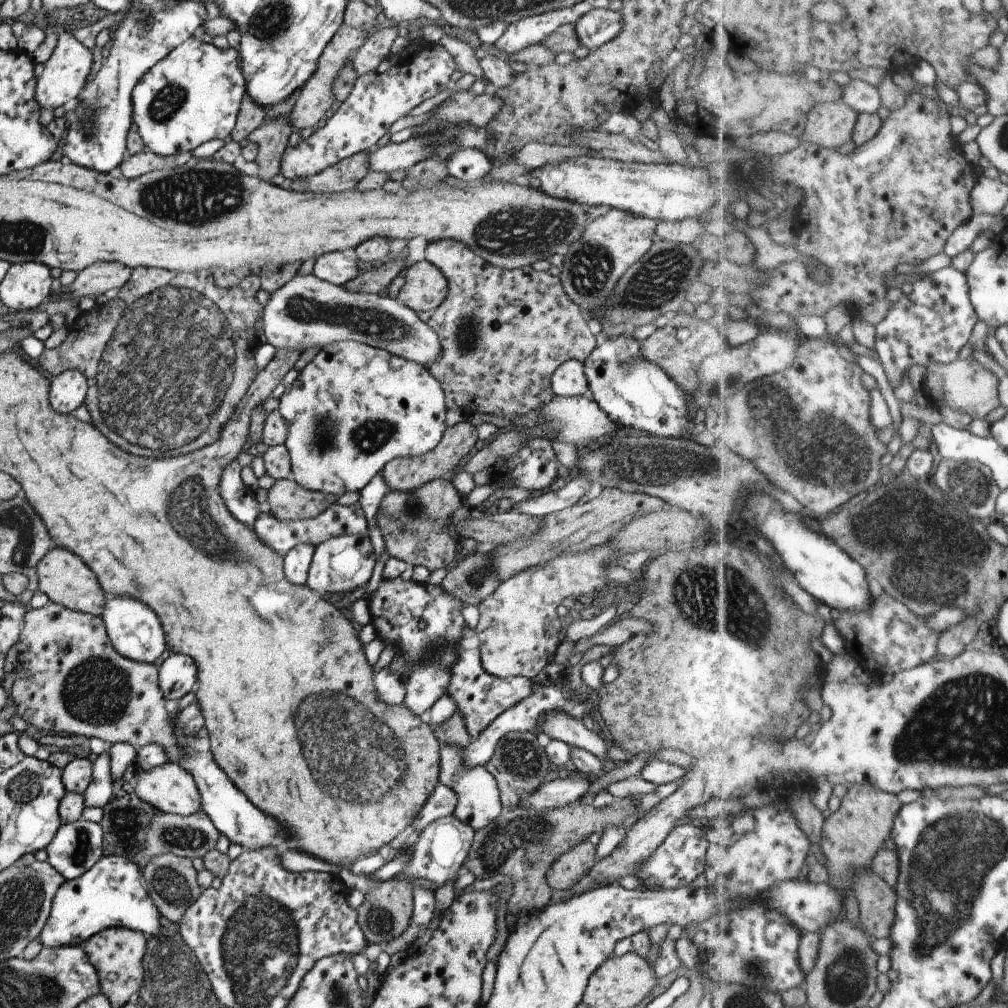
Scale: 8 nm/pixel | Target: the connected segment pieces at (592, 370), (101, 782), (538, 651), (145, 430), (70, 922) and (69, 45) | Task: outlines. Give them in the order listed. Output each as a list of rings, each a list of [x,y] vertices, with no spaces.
[[[626,335],[606,338],[584,360],[589,396],[618,425],[630,426],[659,437],[705,439],[701,420],[689,404],[683,391],[656,363],[643,357],[642,342]]]
[[[108,751],[99,754],[94,761],[93,777],[83,792],[85,807],[102,807],[112,796],[114,780],[111,775],[111,756]]]
[[[608,546],[596,547],[594,550],[583,553],[568,553],[550,559],[541,565],[527,568],[525,571],[510,577],[479,605],[479,622],[473,633],[480,640],[481,663],[486,672],[498,678],[526,677],[532,680],[540,674],[540,670],[554,660],[557,646],[562,639],[562,626],[556,613],[556,607],[567,596],[579,601],[595,600],[604,585],[608,584],[608,577],[602,565],[610,558]]]
[[[136,267],[131,272],[128,282],[120,288],[114,299],[108,300],[105,305],[96,304],[91,311],[76,312],[68,324],[68,337],[58,348],[44,349],[38,357],[38,364],[44,372],[59,375],[61,372],[76,369],[87,378],[87,395],[85,404],[91,414],[92,424],[118,448],[132,452],[141,457],[154,459],[177,457],[186,453],[196,452],[205,446],[211,445],[219,439],[223,426],[235,413],[238,403],[246,396],[248,389],[256,378],[257,369],[254,354],[259,346],[254,325],[263,314],[263,306],[256,299],[256,292],[261,288],[261,278],[257,271],[249,270],[240,284],[236,287],[222,288],[216,284],[210,272],[196,271],[193,273],[174,272],[168,269],[154,267]]]
[[[110,855],[103,857],[82,876],[77,879],[64,881],[58,888],[51,904],[51,913],[48,920],[41,930],[39,939],[44,947],[61,947],[66,945],[80,945],[97,932],[107,928],[122,927],[143,932],[146,937],[154,936],[160,932],[159,918],[162,917],[158,912],[157,906],[150,898],[145,884],[143,883],[143,872],[139,866],[123,856]]]
[[[68,31],[62,32],[58,37],[53,53],[44,63],[42,75],[37,78],[35,99],[39,107],[55,109],[66,104],[68,100],[77,98],[87,84],[86,80],[88,80],[92,62],[92,51],[84,47],[72,33]]]

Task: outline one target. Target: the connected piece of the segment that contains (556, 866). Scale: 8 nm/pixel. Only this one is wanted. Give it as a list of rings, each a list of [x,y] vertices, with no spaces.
[[[582,841],[559,856],[548,869],[547,883],[554,890],[568,890],[580,882],[597,863],[595,847],[590,841]]]

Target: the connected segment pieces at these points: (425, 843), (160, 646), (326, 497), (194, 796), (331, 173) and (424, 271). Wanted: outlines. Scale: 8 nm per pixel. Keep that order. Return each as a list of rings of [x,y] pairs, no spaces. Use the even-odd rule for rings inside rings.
[[[453,814],[434,820],[419,832],[418,840],[412,845],[412,858],[406,868],[395,877],[400,880],[409,878],[426,878],[438,887],[447,880],[458,878],[464,871],[464,864],[473,843],[475,830],[469,825],[460,822]]]
[[[107,596],[107,601],[100,617],[104,621],[107,635],[113,647],[124,658],[139,663],[152,664],[167,649],[164,632],[162,632],[158,616],[138,600]]]
[[[292,478],[276,480],[267,496],[267,509],[278,520],[314,518],[338,499],[336,495],[306,490]]]
[[[166,761],[160,767],[151,768],[149,771],[138,770],[131,787],[143,801],[151,804],[158,812],[188,816],[202,811],[201,796],[194,777],[178,763]]]
[[[362,151],[326,167],[311,177],[292,181],[291,190],[297,193],[340,193],[354,189],[368,174],[369,152]]]
[[[426,259],[421,260],[404,270],[406,283],[398,298],[417,313],[435,310],[448,294],[448,280]]]

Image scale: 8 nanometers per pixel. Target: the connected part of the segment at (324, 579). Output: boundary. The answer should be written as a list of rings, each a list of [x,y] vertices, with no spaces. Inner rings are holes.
[[[342,535],[330,538],[315,548],[306,585],[320,596],[337,595],[362,588],[370,580],[376,561],[370,537]]]

